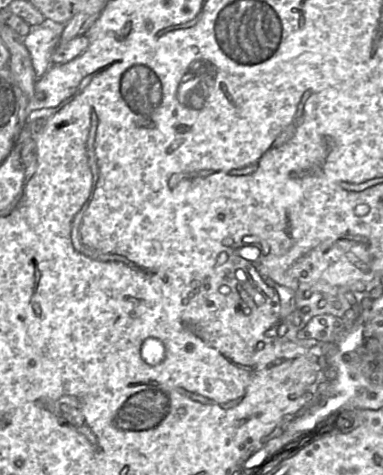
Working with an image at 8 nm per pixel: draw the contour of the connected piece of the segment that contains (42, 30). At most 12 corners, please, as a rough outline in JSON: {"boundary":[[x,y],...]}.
{"boundary":[[44,21],[24,38],[37,78],[52,65],[64,24]]}

